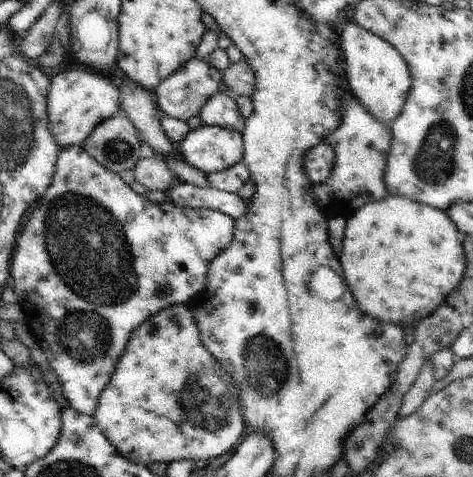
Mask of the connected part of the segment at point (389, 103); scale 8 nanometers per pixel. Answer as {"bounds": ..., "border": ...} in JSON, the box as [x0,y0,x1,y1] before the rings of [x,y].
{"bounds":[339,24,412,124],"border":[[[347,24],[339,35],[344,55],[344,71],[353,97],[357,98],[373,117],[384,124],[392,123],[401,115],[412,84],[409,64],[388,41],[359,27]]]}

